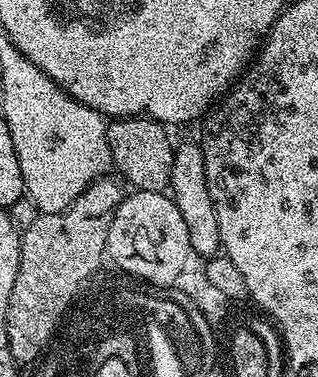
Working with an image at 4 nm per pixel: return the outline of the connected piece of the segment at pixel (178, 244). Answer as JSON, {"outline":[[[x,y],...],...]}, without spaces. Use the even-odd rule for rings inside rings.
{"outline":[[[130,192],[130,197],[114,209],[116,226],[112,227],[109,244],[110,259],[118,264],[121,273],[150,286],[172,286],[191,258],[187,223],[179,215],[172,196],[165,193]]]}

